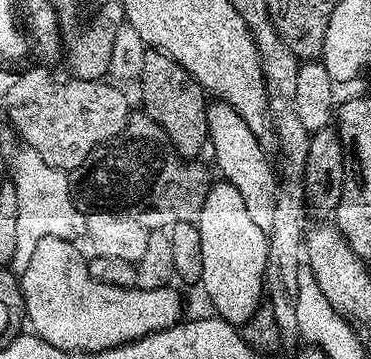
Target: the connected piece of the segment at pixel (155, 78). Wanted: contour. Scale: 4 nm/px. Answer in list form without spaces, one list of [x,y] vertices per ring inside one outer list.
[[[148,49],[141,76],[137,80],[143,97],[142,113],[147,114],[163,129],[172,150],[184,160],[195,160],[208,145],[207,109],[209,98],[196,78],[191,77],[177,60],[160,50]]]

